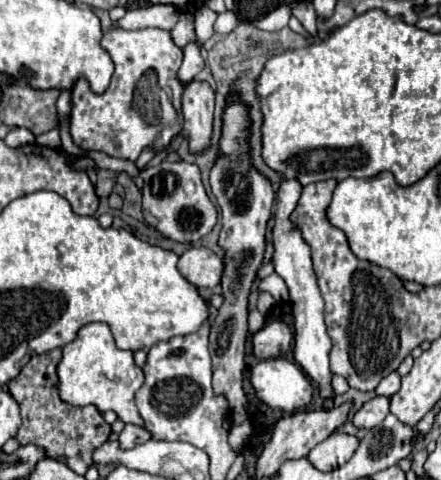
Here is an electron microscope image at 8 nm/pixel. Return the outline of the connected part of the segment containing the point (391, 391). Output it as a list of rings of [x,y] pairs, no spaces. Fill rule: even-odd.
[[[393,371],[393,373],[389,373],[389,375],[379,383],[379,387],[375,389],[375,393],[377,393],[377,395],[391,397],[391,395],[395,395],[395,393],[399,391],[399,387],[401,387],[401,377],[399,377],[397,371]]]

